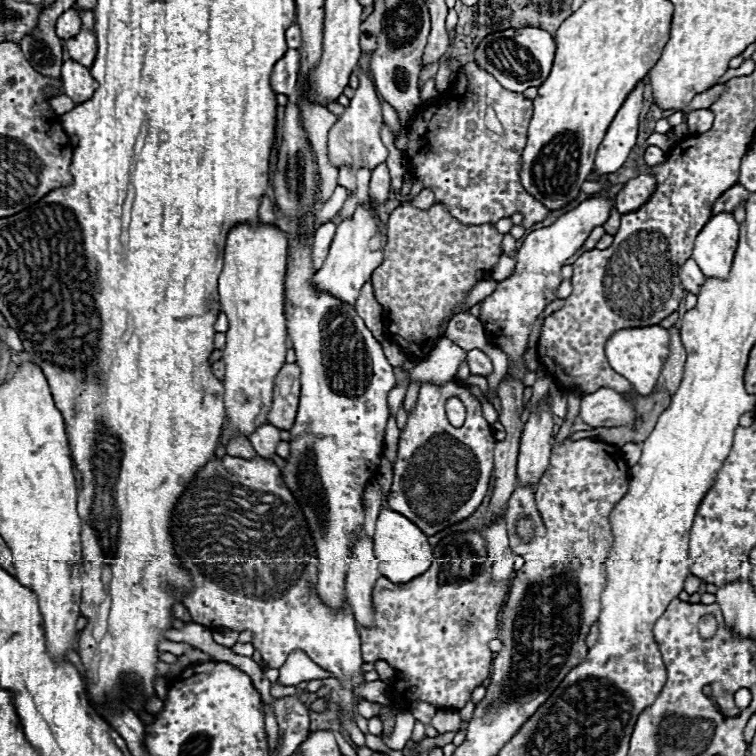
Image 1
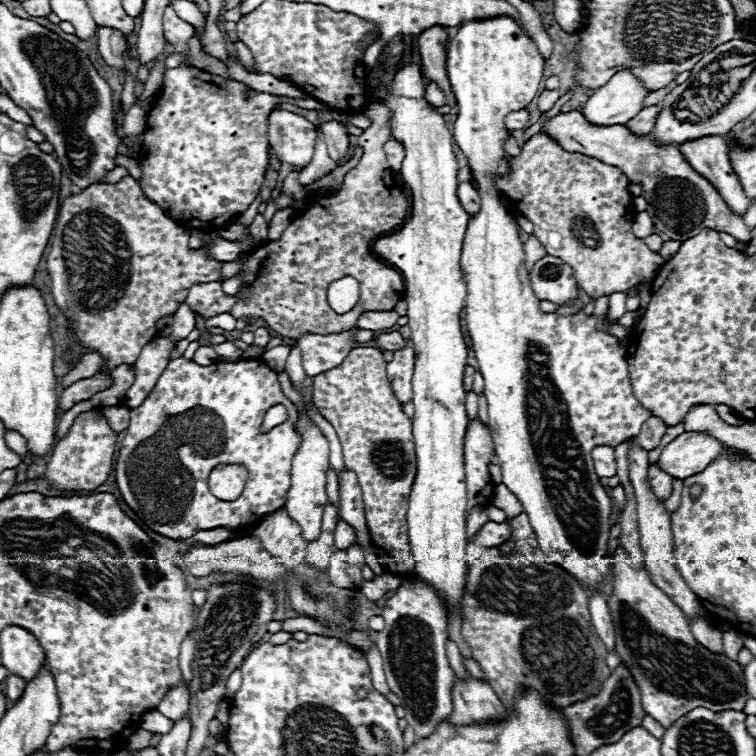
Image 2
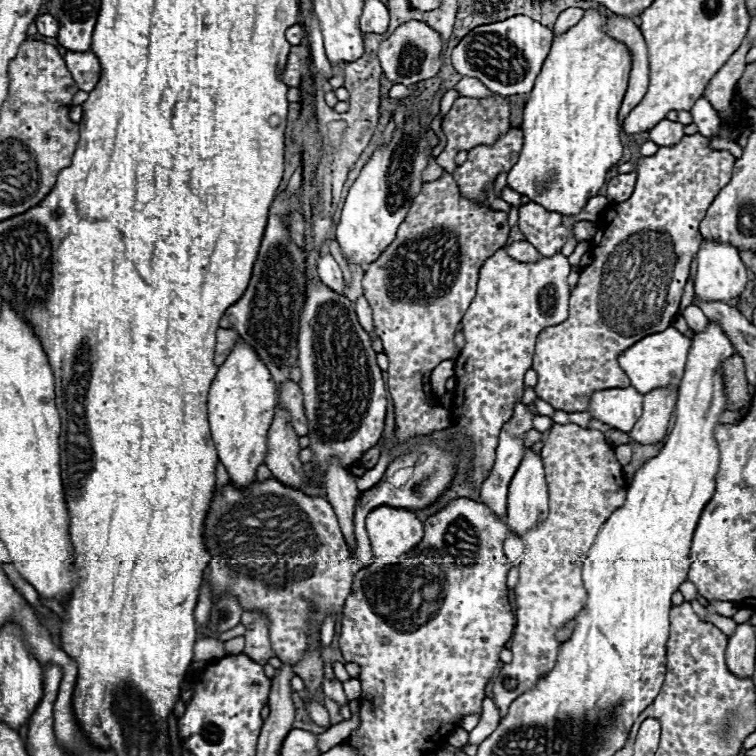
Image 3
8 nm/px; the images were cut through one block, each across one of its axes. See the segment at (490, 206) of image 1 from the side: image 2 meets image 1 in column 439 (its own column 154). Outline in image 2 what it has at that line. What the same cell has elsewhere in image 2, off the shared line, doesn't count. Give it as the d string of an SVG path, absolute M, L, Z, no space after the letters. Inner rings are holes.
M170 68L164 76L162 96L154 100L146 116L146 130L140 148L140 168L142 168L142 190L158 204L168 218L180 222L190 228L222 226L228 220L212 220L212 218L234 218L242 214L264 184L264 172L268 166L268 114L280 102L292 102L300 108L318 108L314 98L310 100L294 100L294 98L278 98L264 92L254 92L252 98L246 100L244 92L248 86L242 82L228 82L222 76L208 74L198 68Z

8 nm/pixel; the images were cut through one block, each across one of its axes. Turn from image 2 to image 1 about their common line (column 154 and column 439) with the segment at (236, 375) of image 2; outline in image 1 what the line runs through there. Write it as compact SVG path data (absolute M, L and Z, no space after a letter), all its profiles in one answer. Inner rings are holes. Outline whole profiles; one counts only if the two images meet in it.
M456 378L442 386L424 382L408 414L406 428L400 434L388 506L418 524L428 536L470 518L482 504L492 478L494 442L494 432L482 418L480 400L470 394L468 386L460 384ZM450 396L458 396L466 406L466 422L460 428L454 428L446 418L444 404Z

